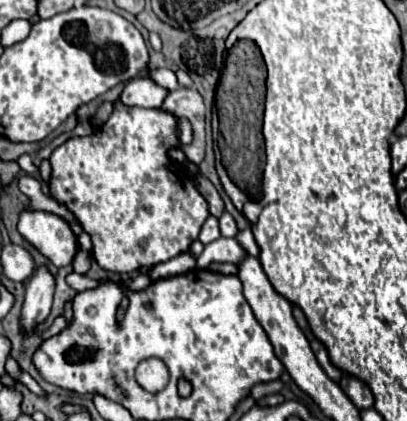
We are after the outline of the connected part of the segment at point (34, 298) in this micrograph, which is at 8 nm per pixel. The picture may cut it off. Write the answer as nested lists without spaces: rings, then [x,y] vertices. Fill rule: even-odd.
[[[39,266],[35,276],[27,282],[25,292],[23,324],[27,328],[47,318],[53,302],[53,292],[55,292],[55,276],[49,272],[47,266]]]

